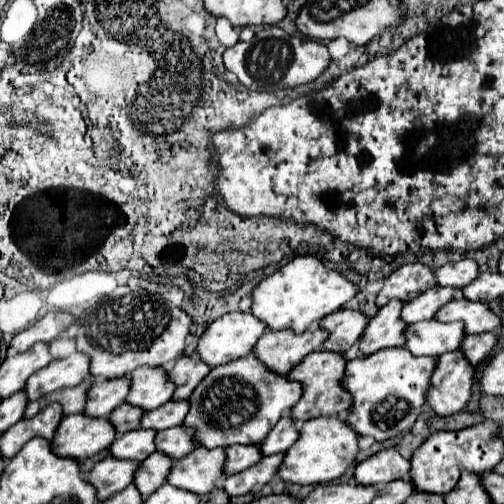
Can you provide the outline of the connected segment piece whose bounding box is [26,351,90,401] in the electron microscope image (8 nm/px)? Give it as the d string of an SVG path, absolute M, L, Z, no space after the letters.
M80 351L72 353L66 359L52 361L48 367L44 367L44 371L36 371L36 375L32 375L32 379L28 379L28 383L26 383L28 399L36 401L56 389L74 387L74 385L82 383L90 373L88 367L90 367L90 359L88 359L88 355L82 355Z

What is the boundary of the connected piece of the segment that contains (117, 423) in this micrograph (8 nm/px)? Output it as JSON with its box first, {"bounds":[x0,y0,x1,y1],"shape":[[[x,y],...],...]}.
{"bounds":[110,403,144,435],"shape":[[[122,403],[120,407],[116,407],[116,411],[112,411],[110,421],[116,427],[118,435],[124,435],[126,431],[132,431],[132,429],[140,427],[142,415],[144,415],[144,409],[132,407],[130,403]]]}

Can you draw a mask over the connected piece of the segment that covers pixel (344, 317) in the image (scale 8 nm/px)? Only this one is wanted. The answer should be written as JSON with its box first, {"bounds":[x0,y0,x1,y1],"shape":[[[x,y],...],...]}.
{"bounds":[322,309,368,353],"shape":[[[340,309],[328,317],[322,319],[322,327],[330,331],[328,341],[324,343],[324,349],[336,351],[336,353],[346,353],[362,335],[364,327],[368,325],[366,315],[354,309]]]}

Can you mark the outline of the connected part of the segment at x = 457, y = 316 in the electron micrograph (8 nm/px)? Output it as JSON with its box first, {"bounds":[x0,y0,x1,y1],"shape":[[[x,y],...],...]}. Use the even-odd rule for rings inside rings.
{"bounds":[436,299,502,335],"shape":[[[458,299],[446,303],[438,313],[436,319],[450,323],[450,321],[462,321],[466,325],[468,335],[494,331],[502,325],[502,319],[486,305],[486,303],[474,303],[468,299]]]}

